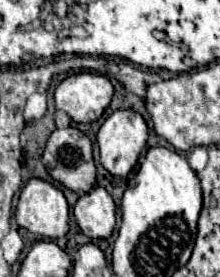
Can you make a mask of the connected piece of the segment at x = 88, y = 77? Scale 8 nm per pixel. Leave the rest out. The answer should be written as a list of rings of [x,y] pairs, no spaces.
[[[79,72],[67,76],[55,90],[55,106],[73,122],[95,122],[111,104],[113,84],[107,76]]]

